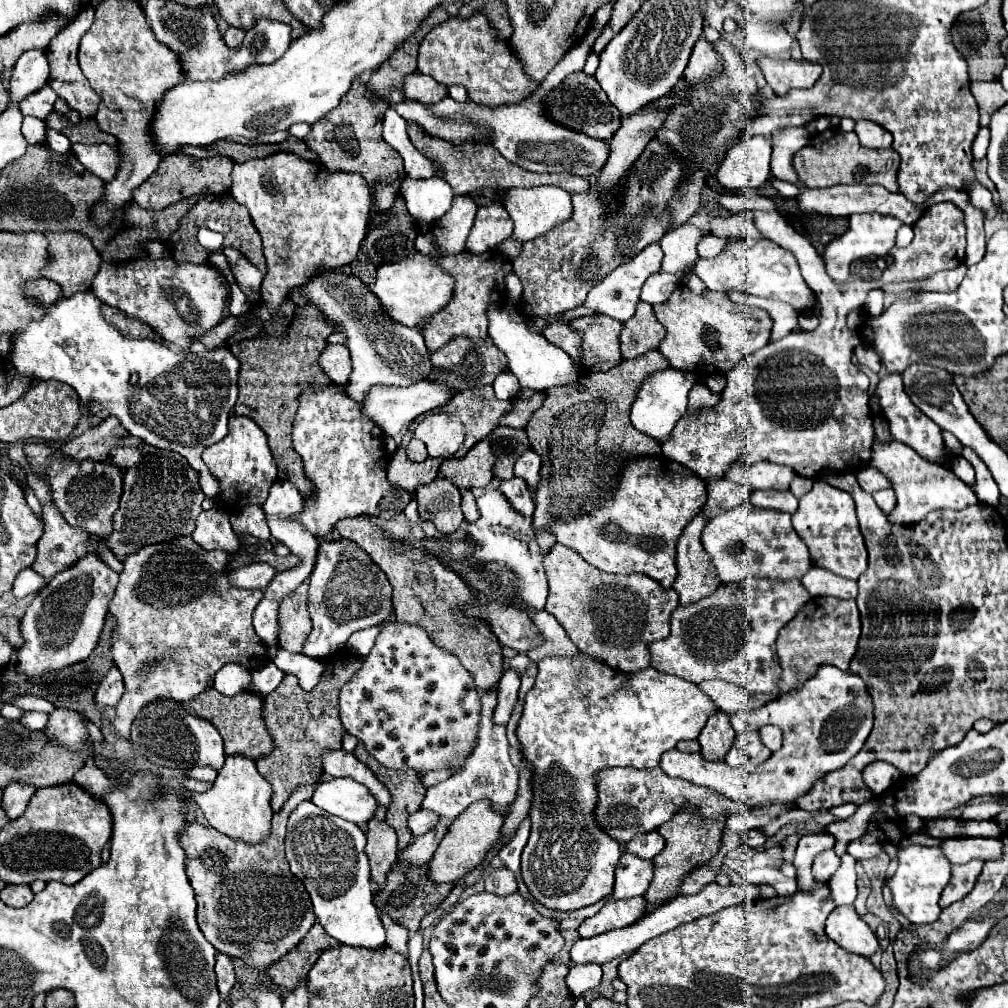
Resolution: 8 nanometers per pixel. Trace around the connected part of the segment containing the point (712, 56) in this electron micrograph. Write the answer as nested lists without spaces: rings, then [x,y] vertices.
[[[699,38],[691,52],[689,64],[685,68],[685,80],[701,82],[701,80],[715,76],[719,70],[721,70],[721,60],[719,60],[717,52],[713,50],[713,46],[709,42],[705,42],[705,38]]]

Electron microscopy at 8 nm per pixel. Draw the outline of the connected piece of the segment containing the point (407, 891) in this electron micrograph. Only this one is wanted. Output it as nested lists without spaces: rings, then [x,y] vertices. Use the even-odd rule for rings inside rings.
[[[397,864],[389,874],[387,874],[387,888],[383,888],[383,892],[375,894],[375,904],[379,908],[379,912],[387,912],[395,922],[403,924],[405,928],[409,928],[411,932],[415,932],[421,924],[421,920],[437,910],[441,906],[441,902],[451,894],[455,884],[437,884],[431,882],[429,878],[429,866],[421,864],[421,866],[413,866],[413,864]]]

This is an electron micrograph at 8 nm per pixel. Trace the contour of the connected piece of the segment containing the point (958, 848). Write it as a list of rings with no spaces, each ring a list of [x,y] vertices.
[[[945,838],[939,844],[939,850],[951,864],[967,864],[973,858],[989,860],[999,856],[999,840],[989,838]]]

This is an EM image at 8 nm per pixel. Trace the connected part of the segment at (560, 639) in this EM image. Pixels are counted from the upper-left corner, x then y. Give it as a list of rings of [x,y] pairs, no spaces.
[[[539,610],[539,612],[531,614],[531,620],[543,638],[543,642],[537,648],[527,652],[527,656],[535,664],[547,656],[575,656],[579,652],[577,646],[563,632],[563,628],[559,626],[559,622],[555,620],[553,614],[549,614],[547,610]]]

